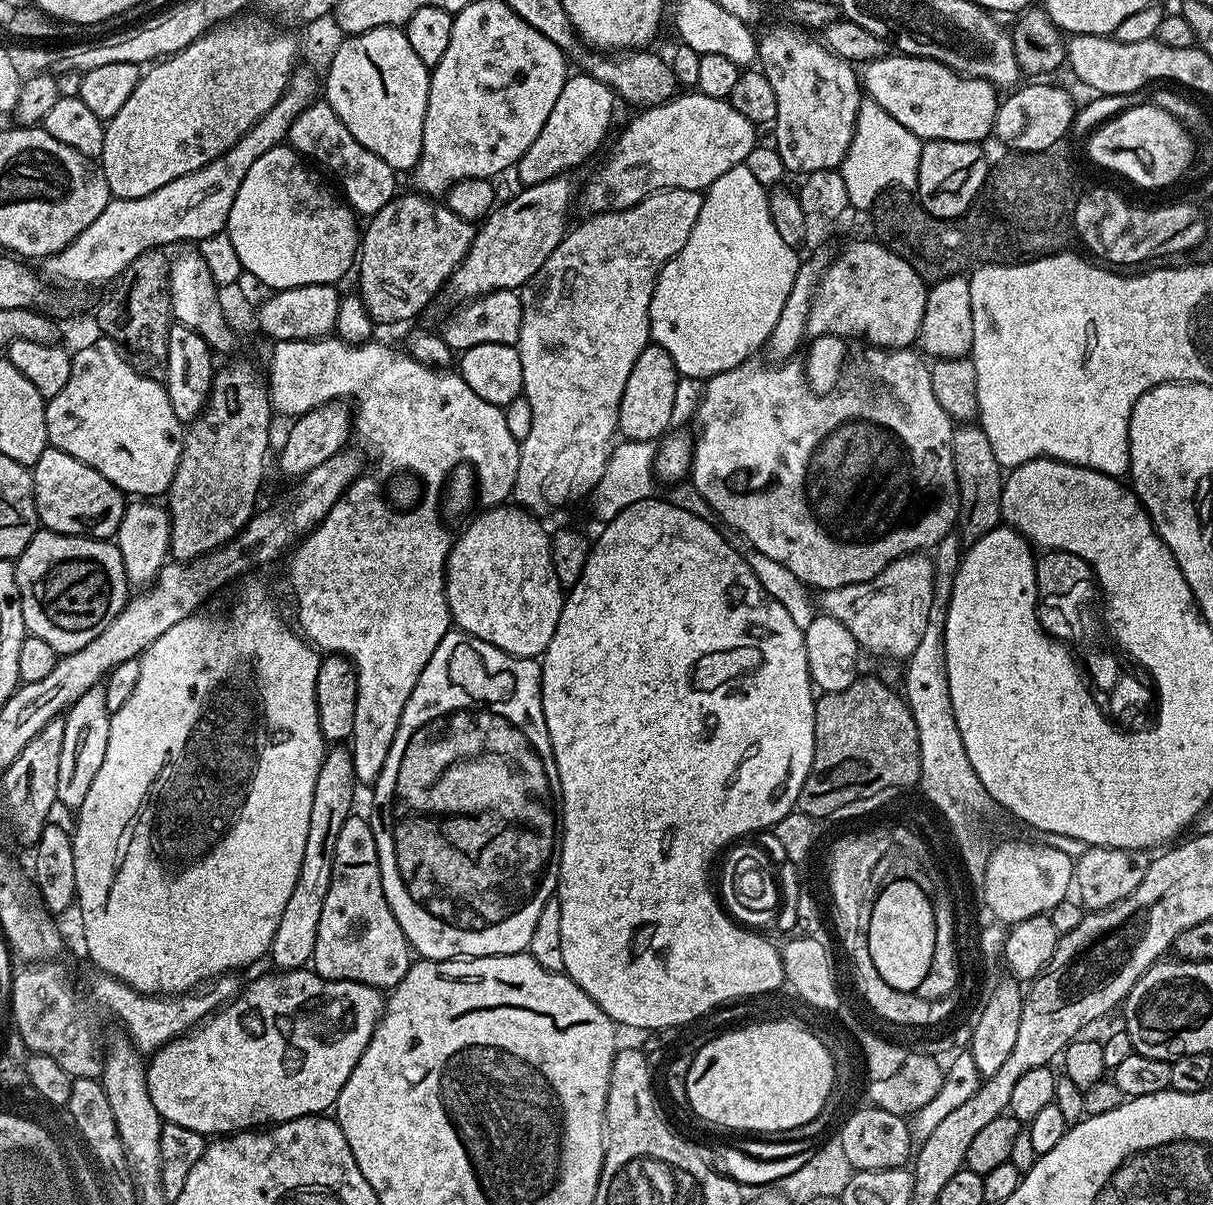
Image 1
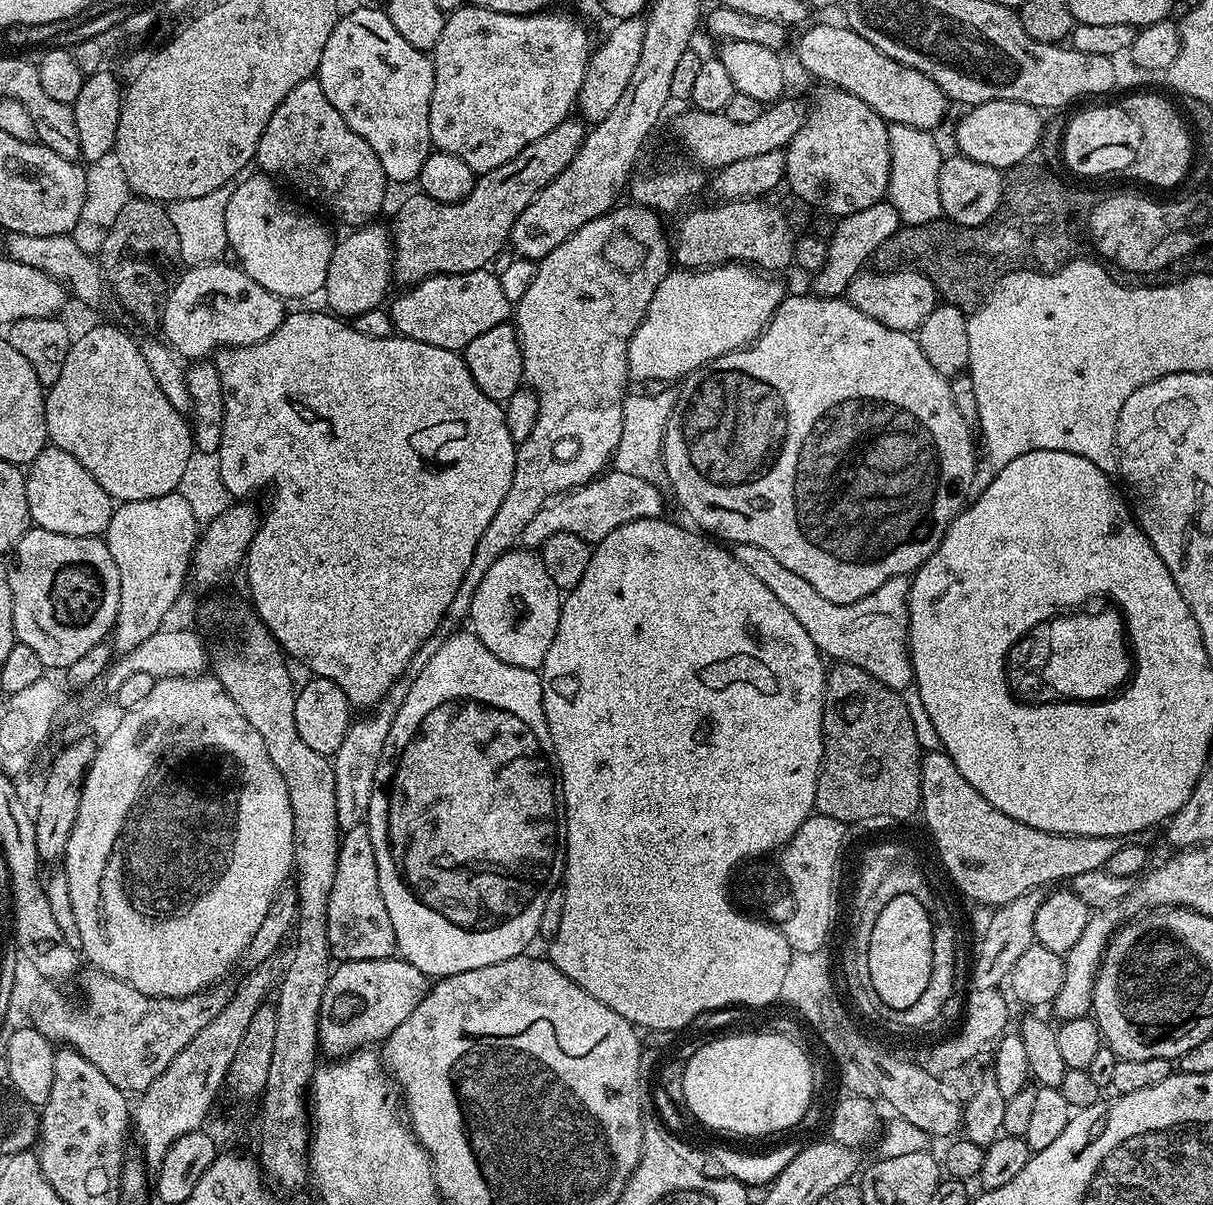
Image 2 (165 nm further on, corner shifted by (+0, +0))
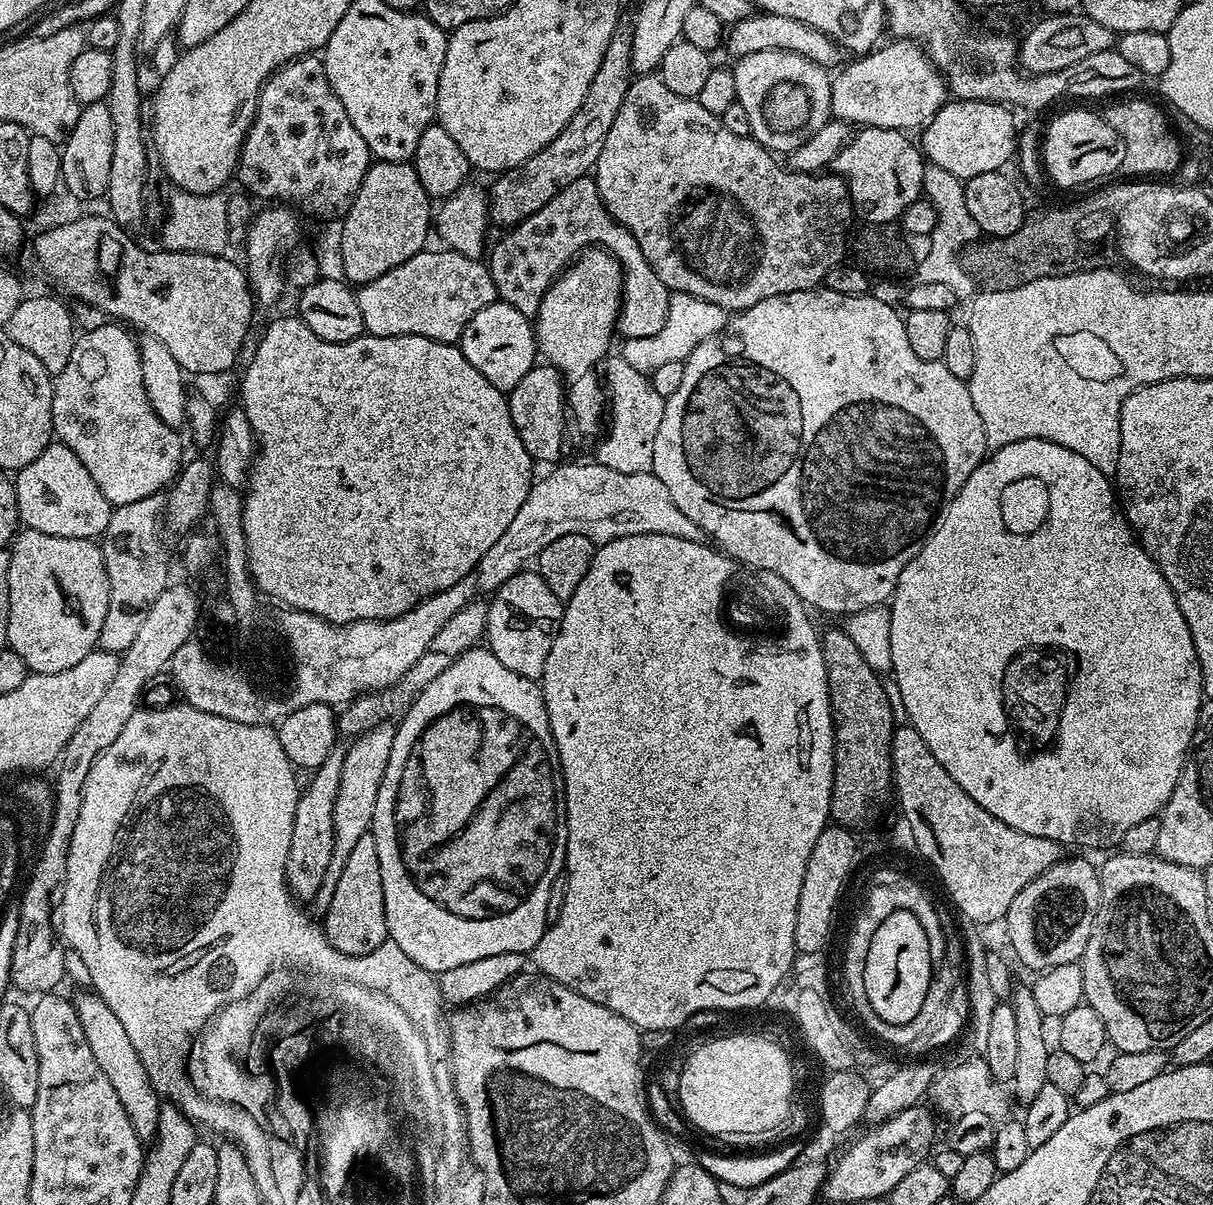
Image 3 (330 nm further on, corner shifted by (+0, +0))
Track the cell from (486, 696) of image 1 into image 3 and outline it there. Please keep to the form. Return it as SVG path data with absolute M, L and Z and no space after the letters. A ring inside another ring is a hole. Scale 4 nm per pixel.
M477 646L468 652L462 653L453 660L434 682L427 684L424 689L416 693L411 704L399 717L400 724L395 725L394 746L390 750L390 762L386 762L386 774L382 774L382 786L378 786L378 802L374 802L374 818L372 819L371 834L374 843L378 846L378 866L382 866L382 898L386 906L386 926L388 927L388 940L398 944L402 954L406 954L418 966L424 967L426 971L439 974L446 970L454 970L454 966L466 966L466 962L474 962L477 958L486 958L490 954L524 954L531 953L532 947L542 938L545 928L548 927L546 918L546 902L550 899L550 886L554 878L558 878L560 872L565 871L564 858L566 856L566 802L564 801L564 775L560 773L560 759L556 743L552 737L552 731L548 725L548 715L544 705L544 690L537 681L526 678L522 674L514 674L514 670L506 670L498 658L489 652L487 647Z

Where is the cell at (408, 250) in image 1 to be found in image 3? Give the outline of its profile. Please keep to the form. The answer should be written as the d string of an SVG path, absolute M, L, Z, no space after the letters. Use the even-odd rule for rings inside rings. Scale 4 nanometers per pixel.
M620 26L610 38L610 46L606 46L602 66L598 66L590 82L590 90L586 90L586 98L582 98L582 106L578 106L574 118L562 126L558 138L538 150L538 154L526 158L526 162L499 173L493 179L496 181L492 188L490 184L487 189L488 215L493 225L501 224L501 229L507 230L514 224L522 223L534 214L534 210L542 210L554 194L566 190L570 182L578 182L578 178L589 175L595 169L603 142L618 115L633 76L632 30L631 27Z

